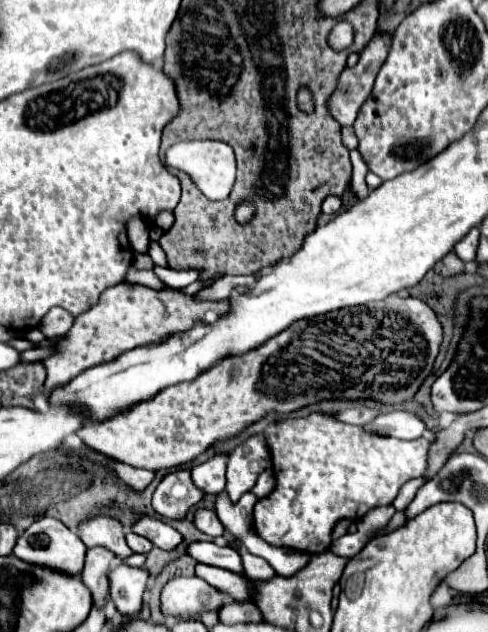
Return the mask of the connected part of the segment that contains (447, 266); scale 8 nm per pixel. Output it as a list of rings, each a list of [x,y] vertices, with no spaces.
[[[449,252],[439,264],[437,264],[437,270],[435,270],[439,276],[453,276],[453,274],[461,274],[465,272],[465,264],[453,254]]]

